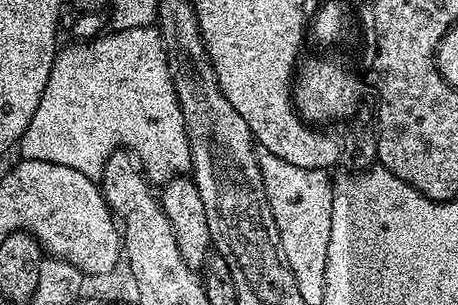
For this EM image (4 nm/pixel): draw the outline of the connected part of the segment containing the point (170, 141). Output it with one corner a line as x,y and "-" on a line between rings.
155,25
138,27
132,33
120,34
120,37
104,38
104,41
96,42
96,45
76,46
68,50
67,53
61,54
60,61
50,68
50,80
46,80
42,100
38,100
38,108
34,108
34,116
30,120
26,132
19,140
19,150
21,159
46,160
50,164
62,164
66,168
74,168
74,172
82,172
82,176
93,180
99,179
103,175
106,160
110,160
110,156
116,150
126,150
129,154
134,155
140,162
149,183
165,184
177,175
187,175
192,168
188,129
184,123
180,101
172,83
172,74
168,68
168,53
164,49
164,42
159,29

